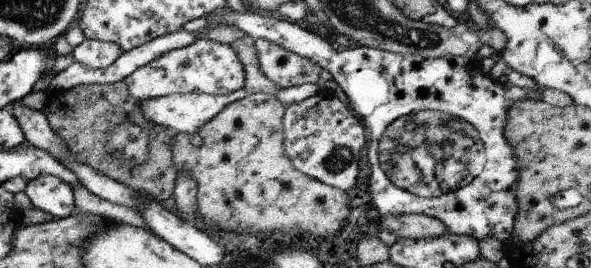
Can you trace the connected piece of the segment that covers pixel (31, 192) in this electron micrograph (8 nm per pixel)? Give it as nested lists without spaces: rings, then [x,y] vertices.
[[[44,175],[27,182],[24,192],[34,210],[47,218],[63,219],[74,214],[73,189],[60,177]]]

